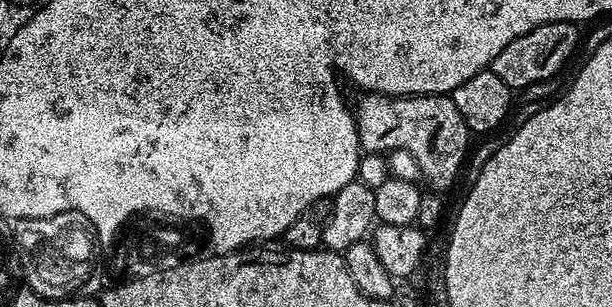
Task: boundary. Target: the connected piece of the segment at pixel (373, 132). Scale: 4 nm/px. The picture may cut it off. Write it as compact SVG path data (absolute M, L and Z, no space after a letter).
M369 91L361 94L358 106L353 106L354 126L358 132L358 144L365 152L377 153L386 149L403 149L414 156L418 169L431 181L433 188L446 191L458 177L462 164L466 165L472 149L472 134L464 123L460 111L450 95L387 95Z

